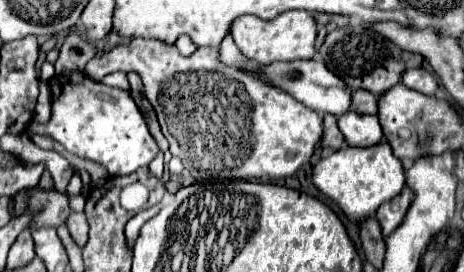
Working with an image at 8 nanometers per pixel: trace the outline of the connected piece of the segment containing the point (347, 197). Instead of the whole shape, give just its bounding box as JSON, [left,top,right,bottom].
[313,138,405,222]

